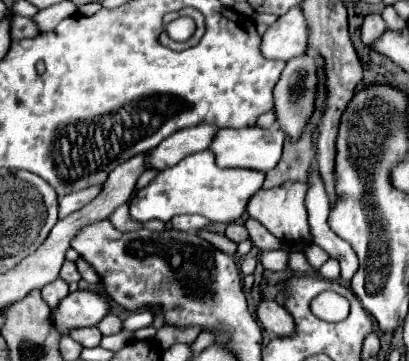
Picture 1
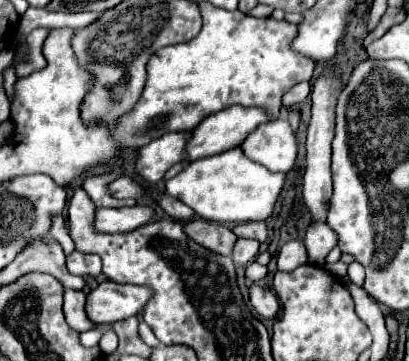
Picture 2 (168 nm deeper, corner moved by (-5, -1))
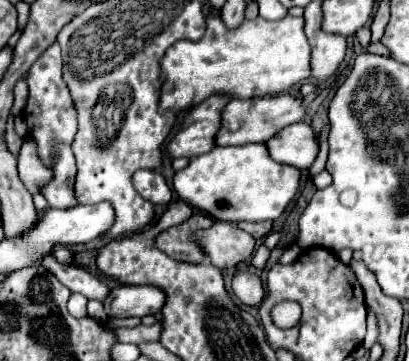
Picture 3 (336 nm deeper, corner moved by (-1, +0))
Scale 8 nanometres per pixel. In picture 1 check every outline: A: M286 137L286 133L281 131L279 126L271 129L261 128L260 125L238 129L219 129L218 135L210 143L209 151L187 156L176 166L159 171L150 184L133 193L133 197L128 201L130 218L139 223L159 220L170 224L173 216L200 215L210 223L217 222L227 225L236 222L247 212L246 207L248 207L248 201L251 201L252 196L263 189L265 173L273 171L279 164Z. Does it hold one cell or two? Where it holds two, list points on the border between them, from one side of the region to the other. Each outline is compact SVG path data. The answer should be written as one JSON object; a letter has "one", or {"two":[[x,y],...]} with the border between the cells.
{"A":{"two":[[209,151],[211,150],[214,153],[215,160],[222,167],[246,167],[265,172]]}}

